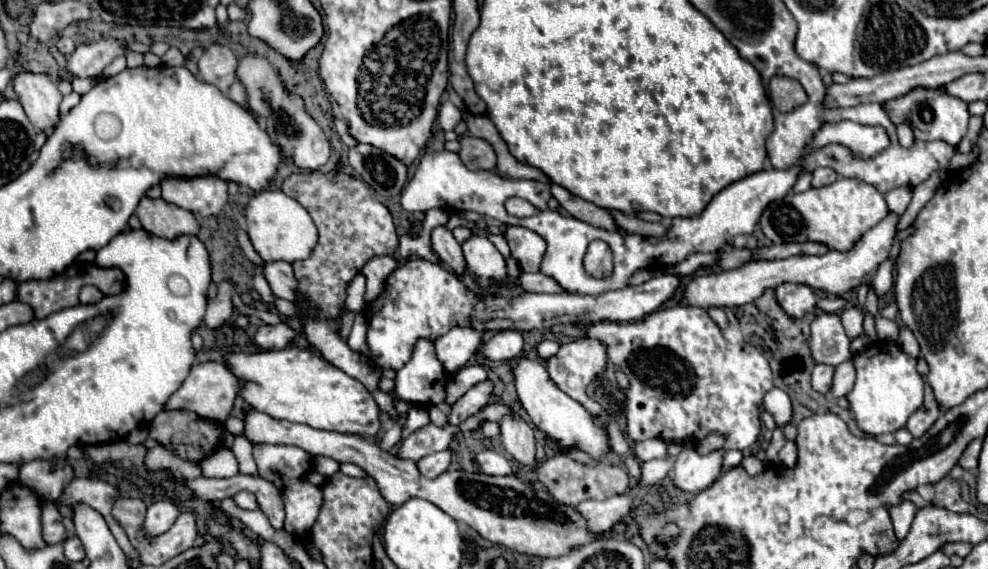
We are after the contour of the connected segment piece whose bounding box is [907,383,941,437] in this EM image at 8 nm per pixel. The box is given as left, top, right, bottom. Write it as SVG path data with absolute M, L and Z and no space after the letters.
M925 384L925 403L919 411L915 411L909 421L907 421L907 429L913 437L921 437L935 421L937 417L941 415L941 409L939 409L939 403L935 401L935 395L931 393L931 387Z

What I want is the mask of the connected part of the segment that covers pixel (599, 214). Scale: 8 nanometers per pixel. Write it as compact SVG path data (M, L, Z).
M551 185L551 193L553 197L559 201L559 205L575 219L581 219L593 227L601 227L601 229L619 229L615 225L615 221L611 219L607 209L601 209L597 205L591 205L589 201L583 201L581 197L575 197L573 193L569 193L567 189L563 189L561 185Z

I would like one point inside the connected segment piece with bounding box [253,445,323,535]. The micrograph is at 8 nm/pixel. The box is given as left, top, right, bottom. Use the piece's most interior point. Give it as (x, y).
(283, 465)

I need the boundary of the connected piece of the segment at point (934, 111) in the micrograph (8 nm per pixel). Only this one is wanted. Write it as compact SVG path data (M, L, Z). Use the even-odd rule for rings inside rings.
M913 89L911 93L891 99L885 105L885 111L889 115L889 119L899 125L903 121L909 121L915 133L915 139L921 141L945 141L953 147L959 145L959 141L963 139L963 135L967 133L967 123L969 123L969 111L967 111L967 103L963 103L957 97L939 93L937 89Z

